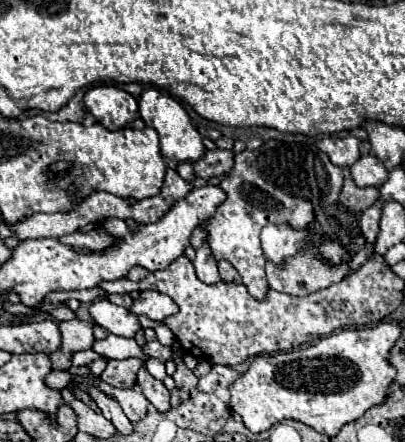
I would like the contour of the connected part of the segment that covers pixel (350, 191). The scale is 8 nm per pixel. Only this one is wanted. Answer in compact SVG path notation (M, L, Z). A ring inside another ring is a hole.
M347 177L343 183L343 191L339 195L339 203L355 213L365 211L369 205L373 205L373 201L377 199L379 189L377 187L357 187L353 185L353 181Z

